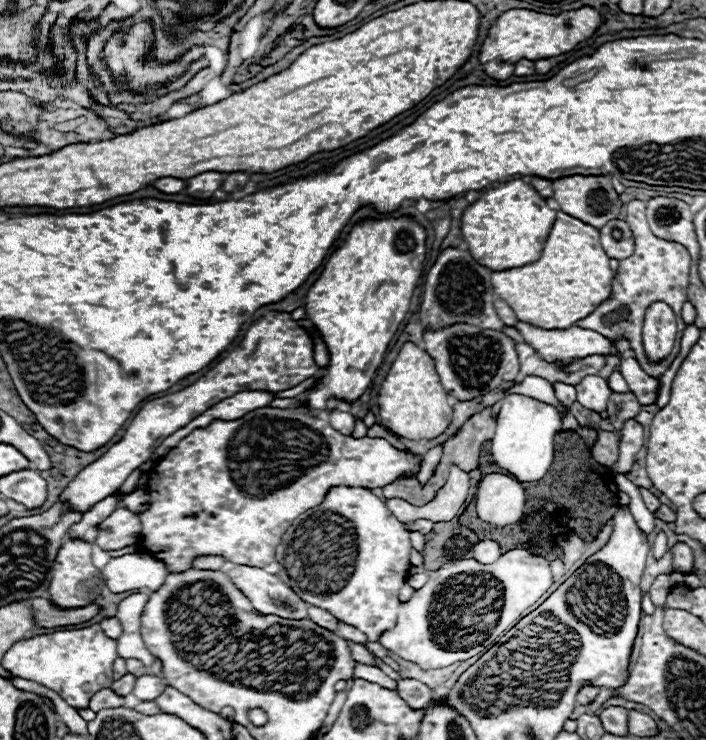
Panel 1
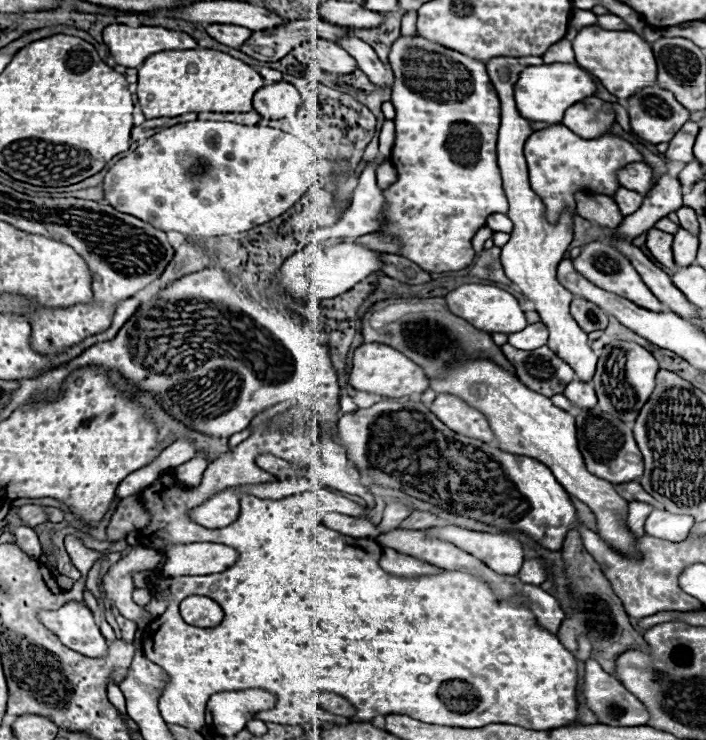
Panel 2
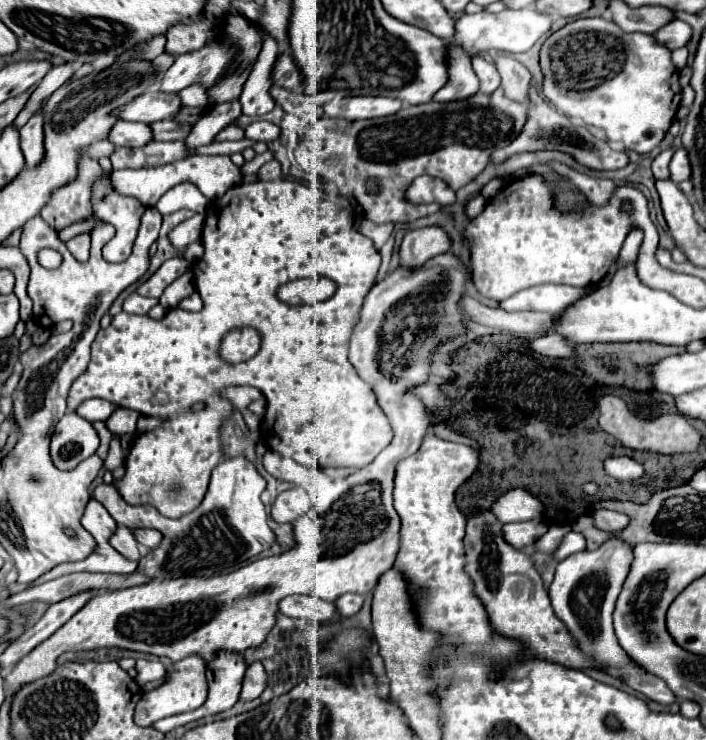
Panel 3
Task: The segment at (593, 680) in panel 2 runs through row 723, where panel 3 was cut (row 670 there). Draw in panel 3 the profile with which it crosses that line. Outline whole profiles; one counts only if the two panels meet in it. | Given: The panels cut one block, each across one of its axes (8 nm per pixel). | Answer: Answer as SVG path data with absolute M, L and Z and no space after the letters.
M616 538L606 540L598 550L594 552L578 552L562 560L556 568L556 576L550 584L550 600L554 614L566 624L572 638L576 640L578 648L608 676L622 680L632 690L642 692L646 698L658 702L658 704L672 704L676 698L668 690L668 686L644 666L640 668L618 644L612 628L612 612L614 602L622 590L622 582L630 570L632 562L632 548Z

